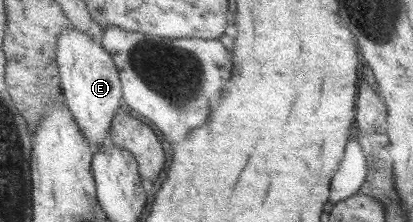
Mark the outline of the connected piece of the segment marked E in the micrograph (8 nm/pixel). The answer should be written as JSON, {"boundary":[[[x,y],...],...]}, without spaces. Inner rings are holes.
{"boundary":[[[76,27],[64,30],[59,43],[59,63],[66,102],[76,114],[88,140],[100,149],[111,135],[116,116],[125,108],[119,65],[103,42]]]}

